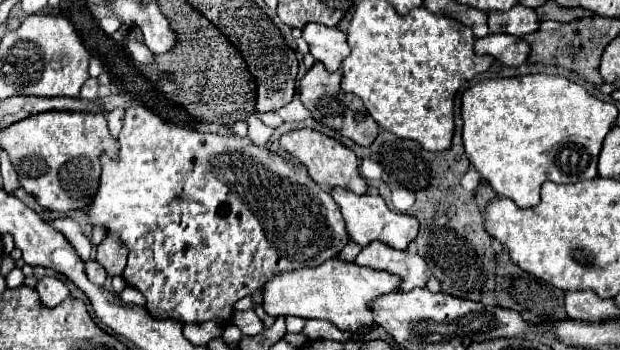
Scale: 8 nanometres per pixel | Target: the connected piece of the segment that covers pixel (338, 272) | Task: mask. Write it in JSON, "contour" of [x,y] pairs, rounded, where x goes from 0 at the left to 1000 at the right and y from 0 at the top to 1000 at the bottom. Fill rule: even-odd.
{"contour":[[[535,737],[513,766],[487,766],[487,771],[445,783],[439,800],[432,800],[432,817],[423,823],[423,880],[429,886],[429,897],[442,909],[481,903],[494,914],[500,909],[532,914],[548,943],[574,949],[584,926],[603,931],[600,886],[590,869],[613,840],[639,834],[642,811],[645,811],[645,794],[626,777],[597,771],[571,749]]]}

